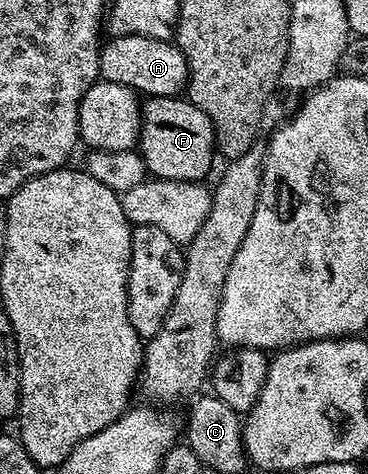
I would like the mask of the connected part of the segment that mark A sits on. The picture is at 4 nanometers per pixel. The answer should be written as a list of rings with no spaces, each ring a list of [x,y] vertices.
[[[114,36],[101,45],[100,79],[119,82],[142,97],[175,96],[186,91],[189,82],[187,58],[176,43],[146,36]]]

